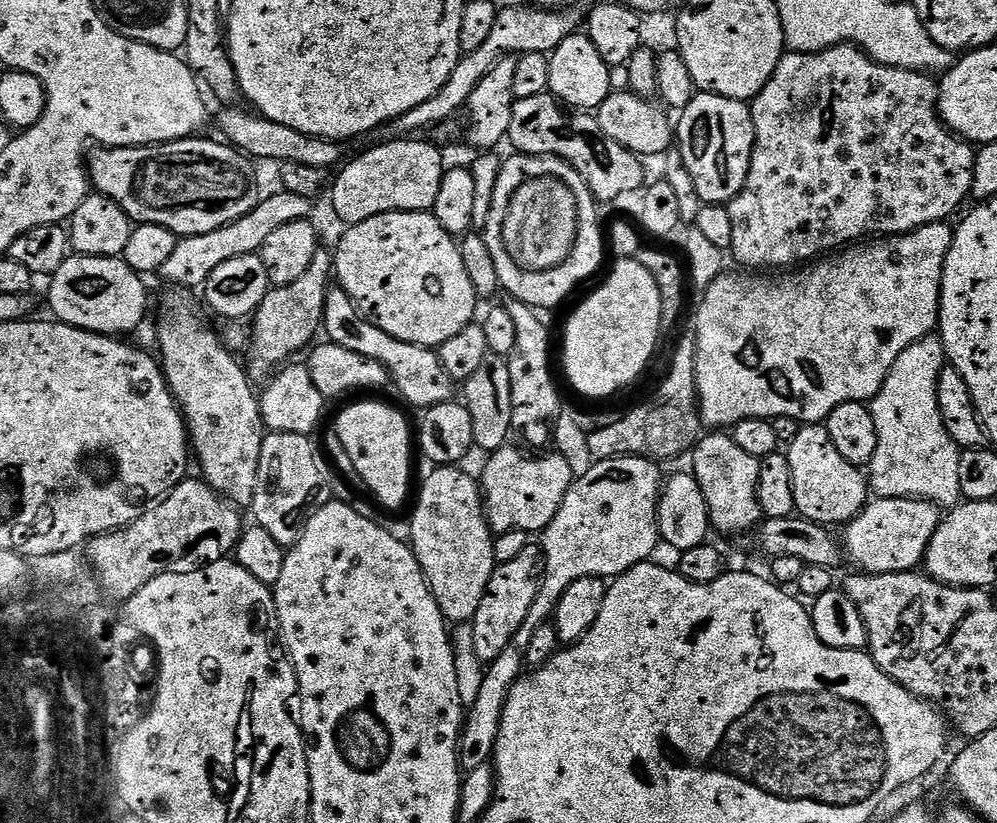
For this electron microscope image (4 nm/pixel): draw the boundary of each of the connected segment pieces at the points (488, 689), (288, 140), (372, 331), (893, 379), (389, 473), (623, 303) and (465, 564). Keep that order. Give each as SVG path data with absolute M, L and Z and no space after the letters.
M615 456L609 460L597 460L586 474L575 477L566 494L562 498L562 506L558 506L558 514L549 522L542 533L542 551L544 553L544 579L540 582L540 593L534 598L534 606L530 606L530 614L526 614L526 622L518 626L514 638L510 638L510 646L498 654L498 658L487 661L482 686L478 698L472 708L467 709L464 727L460 734L460 767L464 772L478 770L478 766L489 763L496 750L496 739L502 722L502 710L506 698L513 685L525 671L524 655L526 646L530 646L530 638L534 638L534 630L538 626L549 623L553 619L558 598L570 586L570 582L578 582L578 578L615 578L629 572L635 564L643 564L653 559L652 551L661 543L660 523L658 522L658 506L660 505L660 489L662 487L661 465L647 456Z
M236 106L225 107L228 109L220 116L221 134L219 133L219 135L232 147L239 148L241 152L251 157L253 161L276 160L277 165L301 164L302 166L310 166L321 170L329 170L328 168L332 167L332 169L335 169L341 163L341 145L337 141L307 136L290 126L282 126L278 122L267 120L265 116L259 114L247 116L242 109L232 107Z
M339 286L329 287L324 303L323 331L328 331L327 339L331 343L342 346L346 350L354 350L354 354L362 354L374 362L378 362L387 370L391 383L416 407L416 410L432 408L435 404L446 404L457 395L458 381L446 374L446 366L442 366L439 355L433 349L423 348L410 342L402 342L377 324L372 323L361 312L360 307Z
M927 334L902 350L880 387L880 392L875 400L871 401L874 426L878 426L878 450L874 450L870 465L870 488L877 497L914 496L918 500L931 500L941 506L961 503L958 462L962 449L954 442L954 438L950 438L942 422L942 410L938 406L938 378L945 366L944 343L939 335Z
M364 400L361 404L352 404L349 408L344 408L340 412L334 424L334 431L342 442L346 454L350 454L350 462L354 462L354 470L370 486L372 493L376 495L377 505L385 504L388 508L400 508L404 503L409 503L408 483L412 480L412 448L414 452L414 440L408 437L408 424L404 421L404 416L396 408L391 408L388 404L379 404L376 400Z
M616 260L612 273L604 280L604 285L593 296L588 296L572 312L568 325L564 328L564 372L576 392L600 400L612 396L632 384L644 372L644 367L656 352L662 329L660 315L662 302L654 278L637 260Z
M436 466L431 469L433 472L421 482L420 493L418 493L417 496L415 493L414 496L414 504L416 500L416 509L412 512L412 540L410 539L412 553L416 556L418 566L426 578L428 589L432 591L433 598L438 602L441 614L444 615L445 621L453 622L452 620L454 620L456 621L456 624L470 622L478 614L478 606L482 602L484 595L488 592L490 578L494 574L494 570L497 566L494 546L492 545L494 533L492 529L488 527L488 513L486 511L484 494L480 487L479 479L477 479L475 475L472 477L470 473L463 472L462 469L463 467L460 466Z

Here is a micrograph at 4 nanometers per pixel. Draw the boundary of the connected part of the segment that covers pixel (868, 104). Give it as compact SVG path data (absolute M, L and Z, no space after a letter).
M835 44L833 48L824 48L820 52L789 51L785 54L778 62L770 82L766 82L766 86L750 104L756 141L744 189L726 205L730 210L730 223L734 229L730 256L732 255L744 270L772 270L768 268L784 270L787 269L784 268L787 264L800 266L803 265L800 264L803 260L815 261L833 250L843 249L865 238L901 236L904 232L913 232L931 224L943 224L952 218L948 216L954 215L959 210L960 203L964 199L969 199L977 149L944 126L938 111L939 98L937 81L929 73L880 64L864 49L854 44Z

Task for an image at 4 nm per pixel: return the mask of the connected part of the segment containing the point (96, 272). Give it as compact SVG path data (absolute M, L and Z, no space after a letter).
M69 255L52 277L48 288L51 315L61 324L73 324L101 336L119 337L132 332L148 312L148 292L141 273L135 272L123 258L114 256Z

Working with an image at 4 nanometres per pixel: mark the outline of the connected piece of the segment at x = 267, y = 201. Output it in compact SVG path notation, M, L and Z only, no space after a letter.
M277 190L273 196L265 195L256 208L250 210L250 214L238 218L232 224L218 230L210 230L210 234L183 237L174 246L174 254L170 254L166 266L160 268L159 275L165 276L172 284L199 289L206 282L206 278L210 278L210 274L214 274L214 270L222 266L222 262L230 262L230 258L259 253L266 238L270 238L274 230L286 226L286 222L309 219L313 215L312 203L309 197L283 190Z

